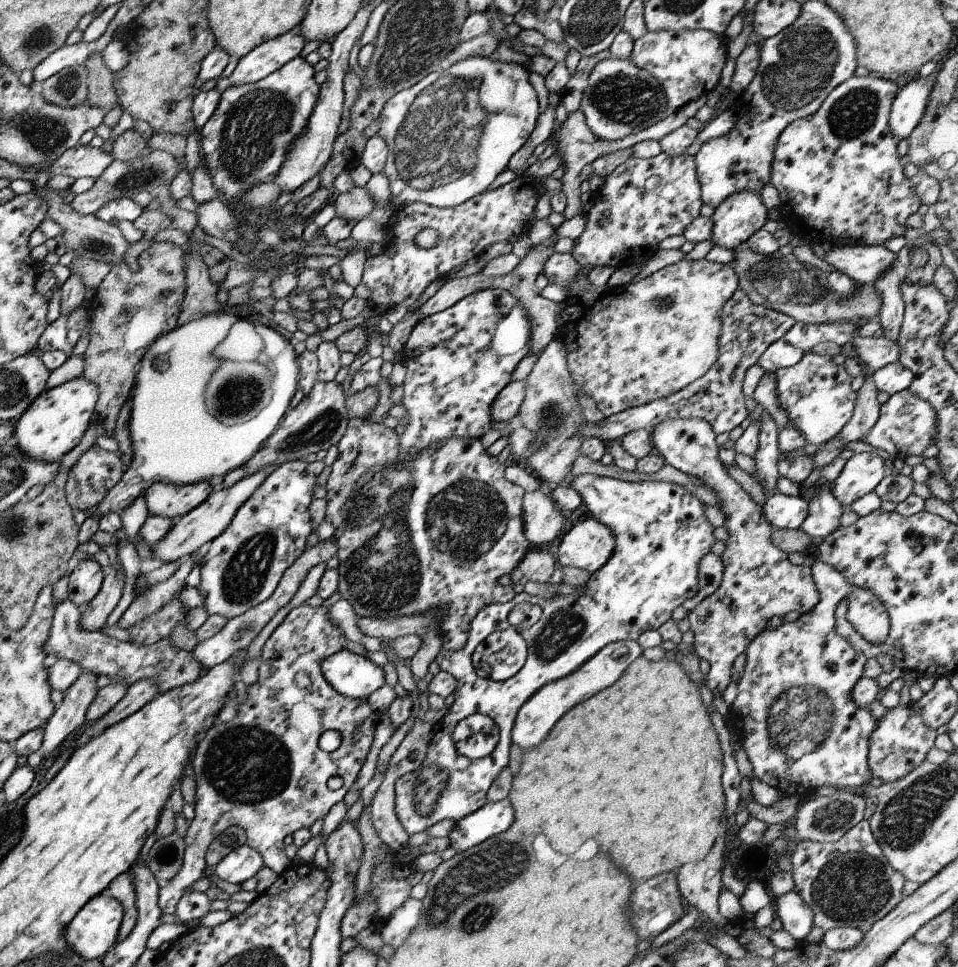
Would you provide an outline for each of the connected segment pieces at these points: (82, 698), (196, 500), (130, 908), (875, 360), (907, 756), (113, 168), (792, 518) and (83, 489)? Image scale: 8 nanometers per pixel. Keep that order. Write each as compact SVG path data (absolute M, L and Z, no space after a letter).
M82 671L78 680L68 687L64 692L60 708L46 723L43 732L42 750L46 763L58 752L58 747L66 736L79 730L86 720L89 706L96 700L100 688L96 685L98 674L94 671Z
M208 481L187 485L155 482L145 490L145 502L149 514L177 520L208 500L212 488Z
M127 872L120 873L116 878L113 878L107 889L124 907L125 916L122 919L120 934L117 938L117 943L119 943L126 939L137 925L138 909L135 901L135 890Z
M861 333L854 335L851 341L851 352L859 356L860 362L869 373L899 360L899 344L889 341L884 336L874 338L868 333Z
M898 703L897 706L887 709L886 714L877 720L875 731L870 735L868 762L871 776L878 777L885 783L898 780L914 770L934 746L936 731L926 726L921 712L918 709L912 710L911 706L912 703Z
M151 149L151 151L140 158L122 162L114 159L104 173L96 179L92 188L75 196L71 202L71 207L81 215L95 214L102 205L109 204L111 200L122 197L130 198L132 194L138 192L156 193L164 185L169 185L173 178L180 172L177 158L168 151Z
M780 492L767 495L762 507L766 520L778 529L798 529L809 511L808 501L802 496L786 496Z
M90 445L72 465L69 470L69 478L65 484L65 495L70 508L75 511L91 509L102 502L111 488L123 475L122 461L117 452L102 449L98 445Z

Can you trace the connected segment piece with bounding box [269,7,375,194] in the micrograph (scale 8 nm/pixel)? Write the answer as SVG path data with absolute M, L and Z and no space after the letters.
M361 7L357 16L353 18L342 32L337 34L336 40L330 46L330 53L328 60L330 64L327 68L327 78L322 83L322 90L318 97L316 108L313 110L312 116L309 118L308 125L306 125L305 133L301 134L296 141L291 142L289 151L286 151L285 162L279 168L279 171L274 175L272 184L277 184L281 190L281 194L293 193L299 186L308 182L310 178L314 178L331 159L333 144L335 143L338 134L338 126L340 120L344 117L343 102L345 94L343 91L343 78L345 72L349 68L348 57L354 43L361 38L368 17L375 7Z

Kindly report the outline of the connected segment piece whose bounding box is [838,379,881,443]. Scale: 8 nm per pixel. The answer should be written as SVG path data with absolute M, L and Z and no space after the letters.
M866 379L857 390L857 399L852 418L841 430L840 435L847 443L856 442L862 438L875 424L879 417L881 404L876 399L879 390Z

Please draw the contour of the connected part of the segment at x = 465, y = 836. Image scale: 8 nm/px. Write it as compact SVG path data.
M509 798L487 802L482 808L455 822L452 831L447 835L449 847L461 853L487 838L503 833L510 828L514 815Z

